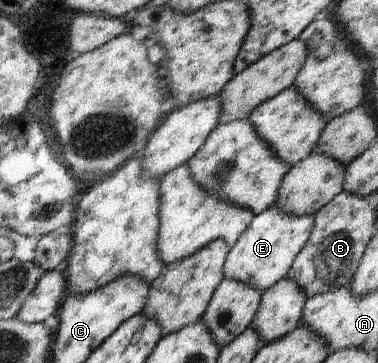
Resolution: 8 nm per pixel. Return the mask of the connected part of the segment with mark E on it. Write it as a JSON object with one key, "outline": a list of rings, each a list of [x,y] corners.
{"outline":[[[277,205],[255,215],[238,242],[228,251],[223,266],[224,276],[252,285],[261,293],[270,289],[286,278],[296,255],[310,238],[313,224],[314,216],[290,215],[278,209]]]}

